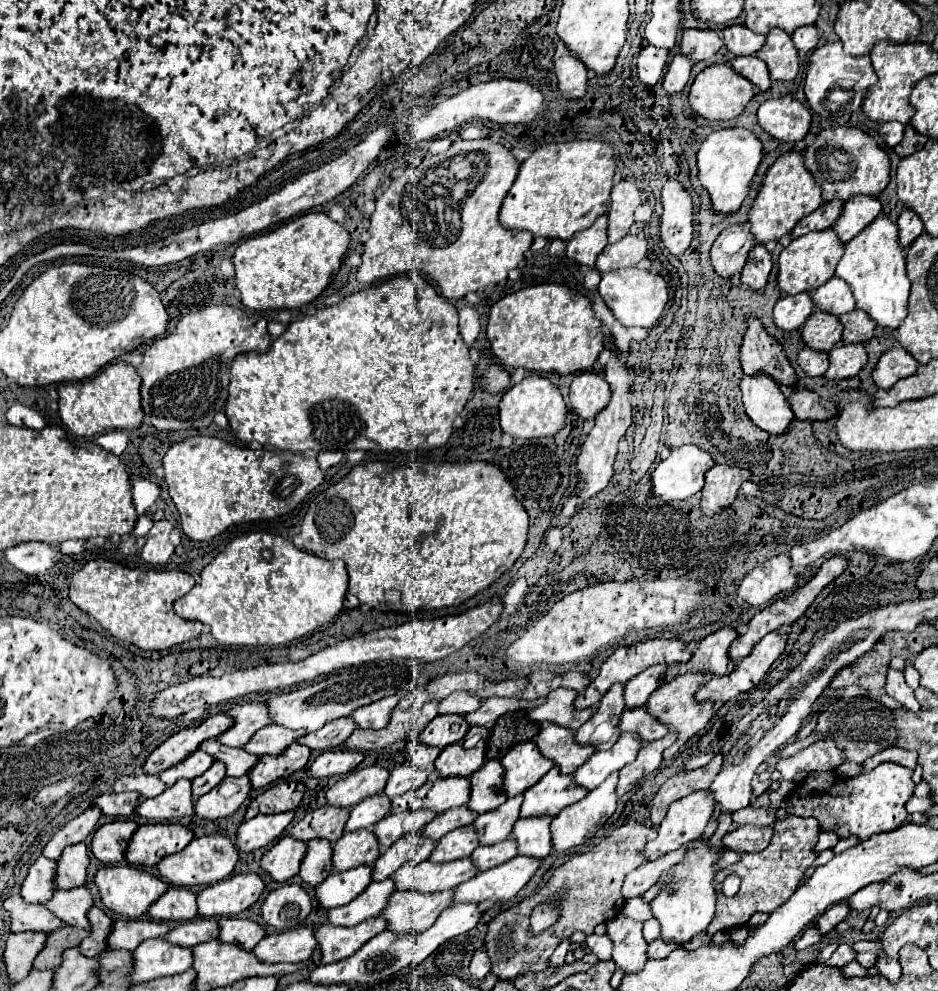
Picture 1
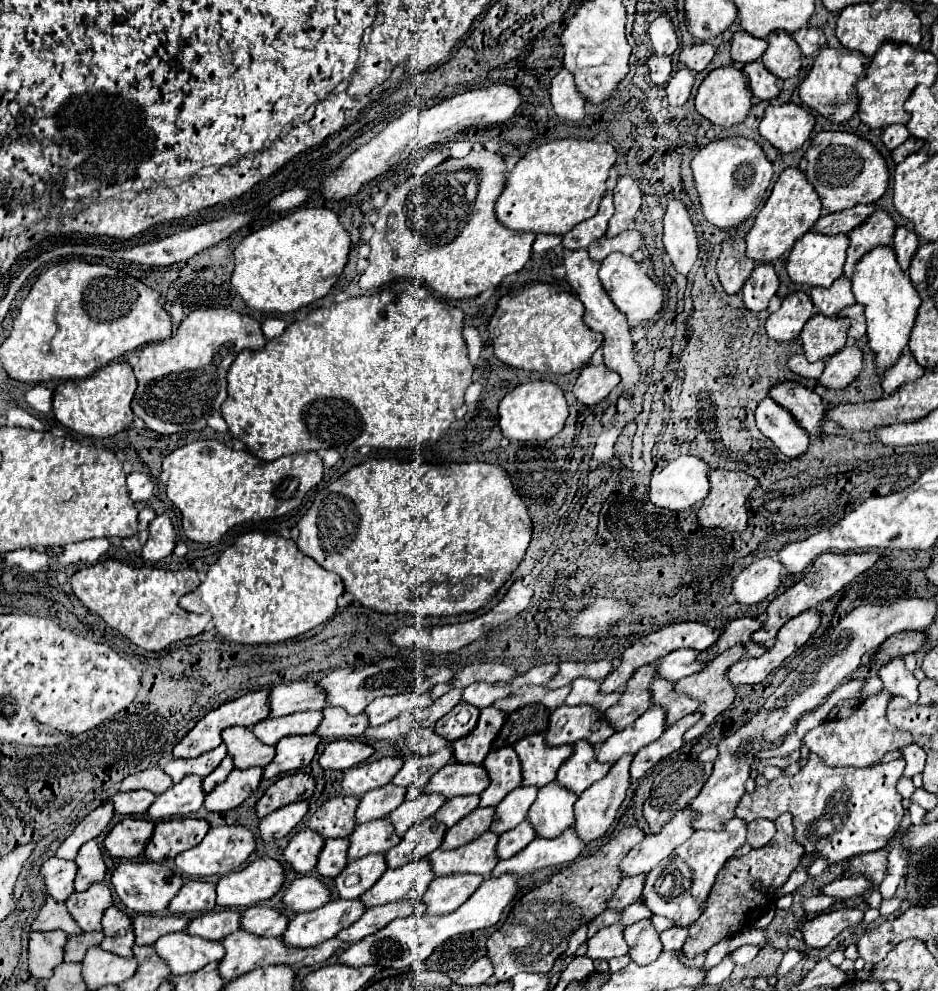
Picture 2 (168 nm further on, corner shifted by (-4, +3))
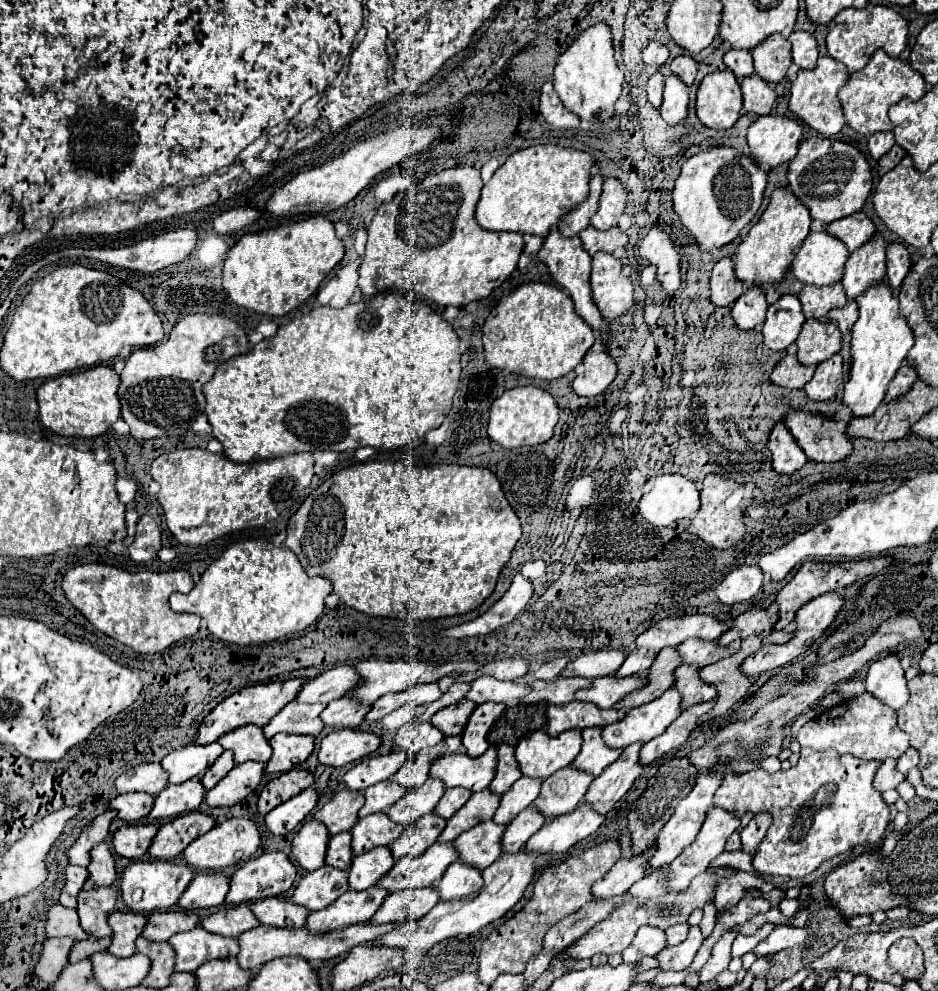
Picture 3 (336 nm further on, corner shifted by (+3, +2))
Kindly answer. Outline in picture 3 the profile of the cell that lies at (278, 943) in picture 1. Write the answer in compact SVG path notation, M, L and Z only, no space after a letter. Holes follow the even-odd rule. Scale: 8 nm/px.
M370 887L364 891L346 891L340 895L332 905L314 911L306 917L306 929L312 935L324 935L332 931L340 931L344 927L368 921L382 901L386 899L388 891L380 891L378 887Z

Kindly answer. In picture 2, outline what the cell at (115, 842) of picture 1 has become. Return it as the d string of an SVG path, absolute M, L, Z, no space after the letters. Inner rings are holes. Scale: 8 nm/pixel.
M125 818L105 838L105 848L113 858L137 858L153 836L155 822L143 818Z

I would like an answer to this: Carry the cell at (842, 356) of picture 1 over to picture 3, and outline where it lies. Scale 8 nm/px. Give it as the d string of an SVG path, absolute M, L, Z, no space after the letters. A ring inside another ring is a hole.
M836 353L828 361L816 367L816 373L812 381L804 387L804 391L808 393L810 399L826 401L838 393L842 383L844 383L844 365L842 365L842 355Z

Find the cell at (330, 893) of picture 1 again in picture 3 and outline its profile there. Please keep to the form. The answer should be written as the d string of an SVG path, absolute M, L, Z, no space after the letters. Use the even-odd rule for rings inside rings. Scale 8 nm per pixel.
M378 847L364 855L354 857L348 871L348 889L364 891L372 887L384 873L392 869L392 865L394 865L394 859L388 847Z

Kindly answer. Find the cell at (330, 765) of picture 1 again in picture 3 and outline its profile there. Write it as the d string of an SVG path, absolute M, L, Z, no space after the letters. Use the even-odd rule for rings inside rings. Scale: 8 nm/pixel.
M354 729L332 731L320 743L318 761L324 765L342 767L370 755L372 751L378 749L378 745L380 739L374 733L364 733Z

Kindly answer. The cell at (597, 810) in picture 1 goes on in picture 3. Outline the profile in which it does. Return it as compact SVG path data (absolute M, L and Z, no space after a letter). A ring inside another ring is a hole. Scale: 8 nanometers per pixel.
M642 743L624 747L622 755L590 783L582 803L590 805L598 815L606 815L612 805L632 787L634 779L642 773L644 767L638 765L640 747Z

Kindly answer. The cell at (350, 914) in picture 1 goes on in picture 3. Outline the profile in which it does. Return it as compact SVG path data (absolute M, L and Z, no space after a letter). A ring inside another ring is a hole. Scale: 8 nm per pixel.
M434 843L430 849L420 857L404 857L394 863L394 867L376 883L376 887L386 889L390 893L428 887L438 883L442 871L456 861L456 849L452 843Z

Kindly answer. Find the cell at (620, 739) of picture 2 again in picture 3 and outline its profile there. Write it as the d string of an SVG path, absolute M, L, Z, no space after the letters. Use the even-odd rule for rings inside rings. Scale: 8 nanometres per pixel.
M674 689L664 691L658 699L640 705L626 713L626 717L614 725L602 729L602 739L608 747L620 749L630 743L646 743L662 735L668 725L680 715L680 693Z

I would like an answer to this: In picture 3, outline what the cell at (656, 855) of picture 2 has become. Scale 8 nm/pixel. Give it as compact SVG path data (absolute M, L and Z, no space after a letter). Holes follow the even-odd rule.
M650 845L644 853L638 853L630 859L618 859L614 863L614 867L602 877L598 879L598 883L592 887L594 897L612 897L612 895L622 895L628 891L628 887L636 881L640 881L648 869L650 869L650 859L656 853L658 845Z

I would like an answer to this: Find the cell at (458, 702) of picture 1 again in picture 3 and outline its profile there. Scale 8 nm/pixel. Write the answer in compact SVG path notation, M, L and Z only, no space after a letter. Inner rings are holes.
M478 677L470 683L470 691L466 693L466 699L474 701L476 705L482 705L486 701L514 705L524 695L530 693L528 683L514 683L514 681L498 681L492 677Z

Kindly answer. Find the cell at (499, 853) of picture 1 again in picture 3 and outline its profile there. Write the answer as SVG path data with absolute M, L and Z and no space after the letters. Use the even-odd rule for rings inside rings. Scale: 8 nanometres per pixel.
M526 807L512 823L506 825L504 837L502 837L502 853L518 853L524 843L544 825L544 817L536 807Z

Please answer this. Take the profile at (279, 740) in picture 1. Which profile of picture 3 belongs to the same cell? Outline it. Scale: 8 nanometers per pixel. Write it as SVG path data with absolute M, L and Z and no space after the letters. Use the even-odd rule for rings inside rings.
M292 701L262 729L262 733L266 739L272 739L276 733L298 733L298 731L300 731L298 735L318 735L324 727L324 723L318 717L322 709L324 709L322 705L302 705Z

